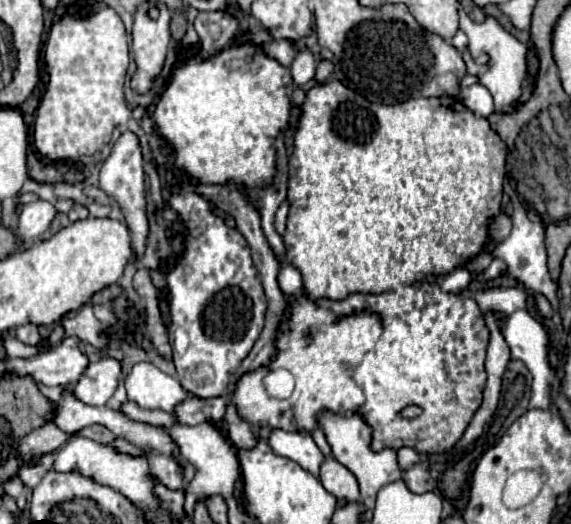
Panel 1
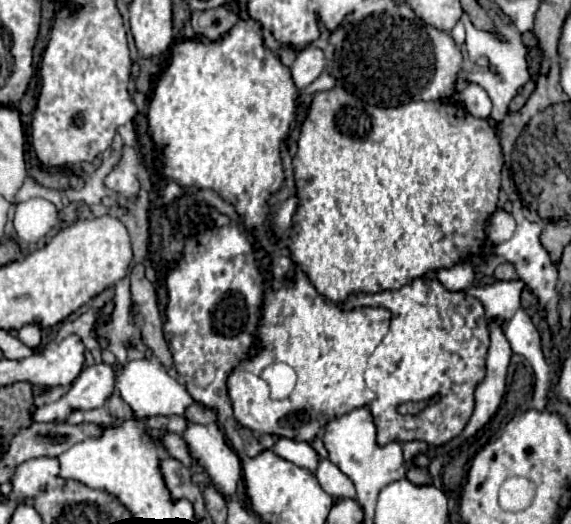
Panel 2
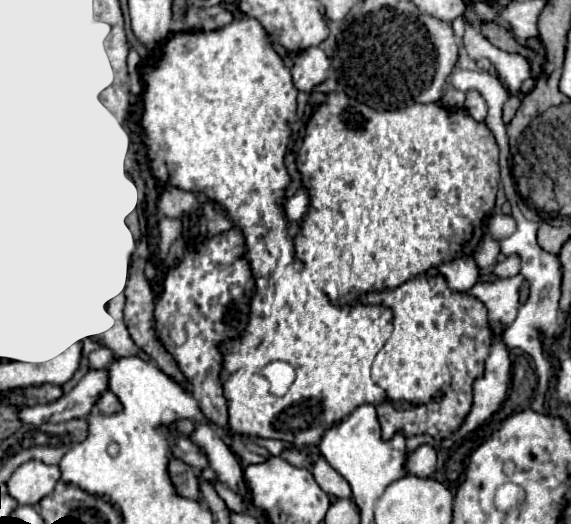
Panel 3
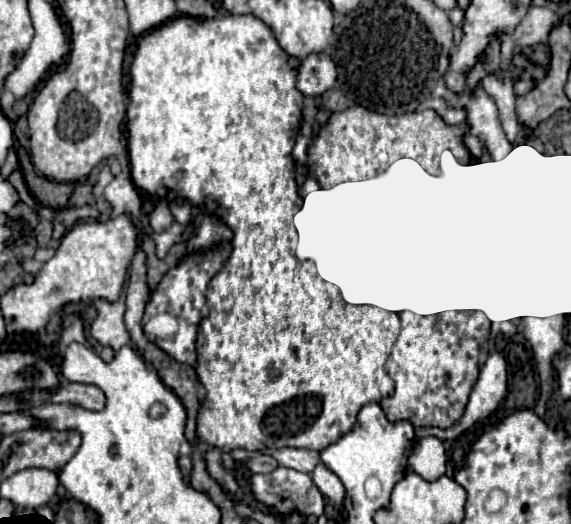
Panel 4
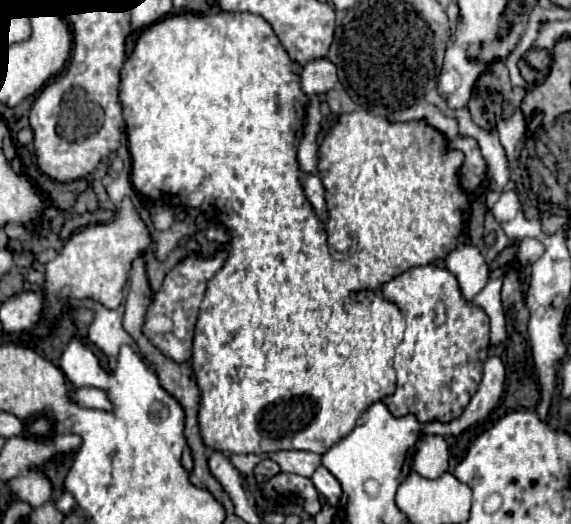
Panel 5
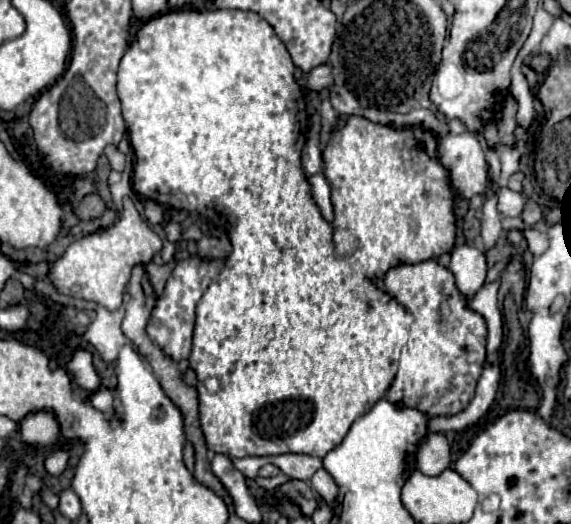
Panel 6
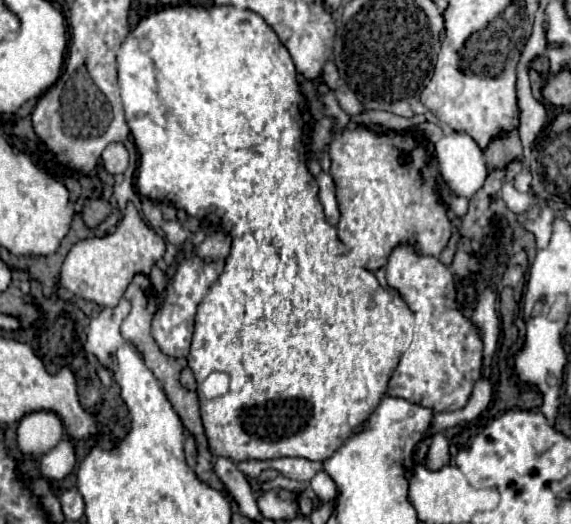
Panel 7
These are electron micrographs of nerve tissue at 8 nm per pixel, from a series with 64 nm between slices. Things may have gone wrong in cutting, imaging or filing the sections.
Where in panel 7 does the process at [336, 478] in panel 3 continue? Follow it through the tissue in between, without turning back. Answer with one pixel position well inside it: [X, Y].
[324, 487]

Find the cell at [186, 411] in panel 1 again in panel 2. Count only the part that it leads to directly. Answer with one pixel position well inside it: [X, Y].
[195, 415]

